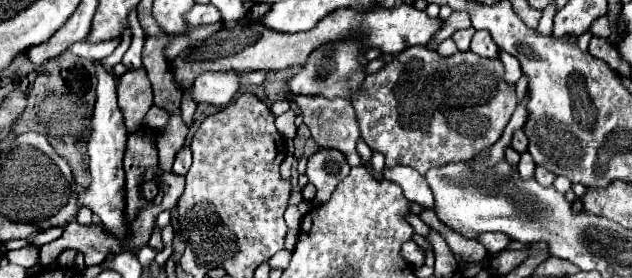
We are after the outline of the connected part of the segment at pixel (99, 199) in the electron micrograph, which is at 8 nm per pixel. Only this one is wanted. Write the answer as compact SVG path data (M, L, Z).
M98 65L98 99L94 107L92 117L92 133L88 139L88 155L90 155L90 177L92 183L86 193L80 193L80 205L90 207L102 221L104 227L108 227L118 239L124 239L128 233L128 223L124 217L124 169L122 169L122 157L126 151L128 131L124 127L122 111L116 103L116 83L108 75L108 71Z

